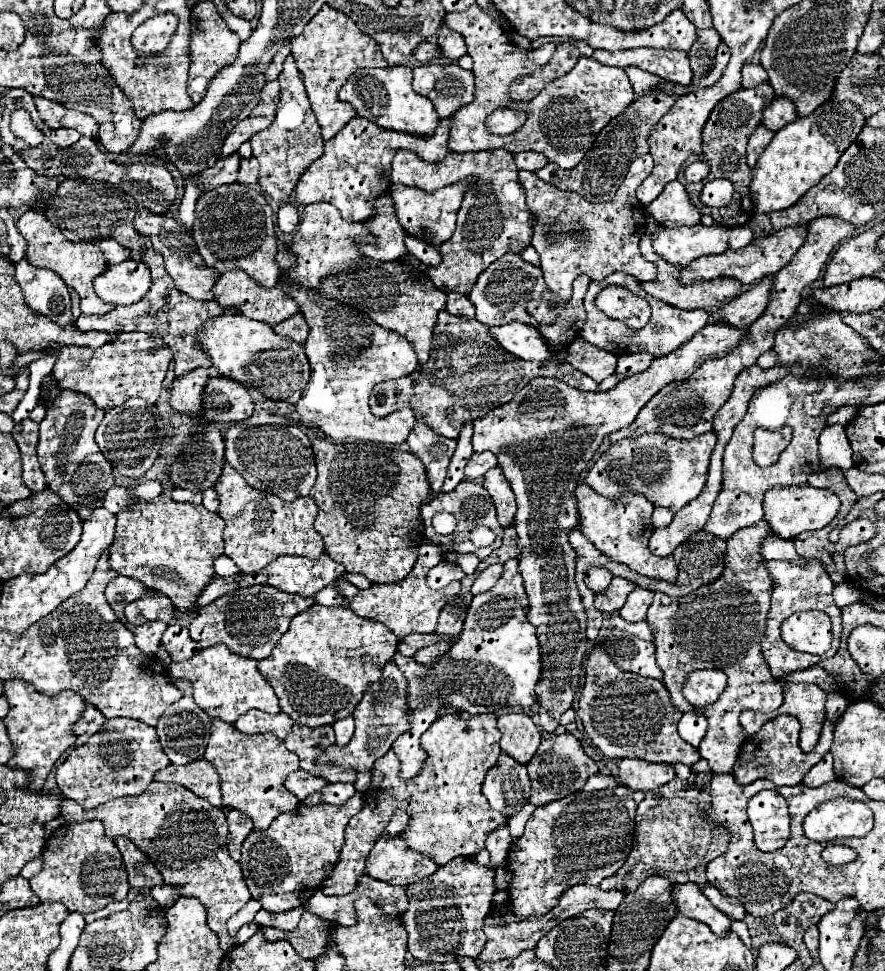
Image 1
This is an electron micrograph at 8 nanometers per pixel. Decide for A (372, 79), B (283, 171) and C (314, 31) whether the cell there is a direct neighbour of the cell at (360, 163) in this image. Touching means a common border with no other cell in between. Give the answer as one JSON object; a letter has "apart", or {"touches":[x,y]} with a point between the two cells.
{"A":{"touches":[396,129]},"B":{"touches":[309,165]},"C":{"touches":[341,128]}}

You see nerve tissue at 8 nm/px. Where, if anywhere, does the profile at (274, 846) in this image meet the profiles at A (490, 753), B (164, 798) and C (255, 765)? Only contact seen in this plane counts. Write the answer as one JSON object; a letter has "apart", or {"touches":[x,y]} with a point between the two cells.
{"A":{"touches":[347,825]},"B":{"touches":[244,880]},"C":{"touches":[275,817]}}

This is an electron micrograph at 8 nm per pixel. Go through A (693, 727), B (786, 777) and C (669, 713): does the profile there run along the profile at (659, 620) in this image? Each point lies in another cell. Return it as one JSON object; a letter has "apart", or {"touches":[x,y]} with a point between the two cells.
{"A":{"touches":[706,722]},"B":{"touches":[738,754]},"C":{"touches":[670,697]}}

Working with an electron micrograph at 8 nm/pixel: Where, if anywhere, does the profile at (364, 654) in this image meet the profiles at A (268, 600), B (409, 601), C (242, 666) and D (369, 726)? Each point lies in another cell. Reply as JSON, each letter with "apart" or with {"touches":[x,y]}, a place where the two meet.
{"A":{"touches":[285,632]},"B":{"touches":[375,621]},"C":{"touches":[269,685]},"D":{"touches":[372,683]}}

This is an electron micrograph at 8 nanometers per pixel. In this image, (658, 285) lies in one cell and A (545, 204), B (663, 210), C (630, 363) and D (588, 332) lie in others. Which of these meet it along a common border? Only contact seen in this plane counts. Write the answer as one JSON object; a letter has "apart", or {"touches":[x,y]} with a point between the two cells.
{"A":{"touches":[645,257]},"B":{"touches":[655,219]},"C":"apart","D":{"touches":[668,303]}}

